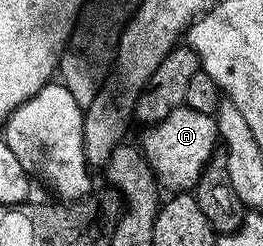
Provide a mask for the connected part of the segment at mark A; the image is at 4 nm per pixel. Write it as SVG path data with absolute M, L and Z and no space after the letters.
M179 106L166 120L149 125L144 134L142 153L148 159L153 174L172 192L188 192L202 176L212 153L218 149L216 120L213 115L194 112L189 106Z

